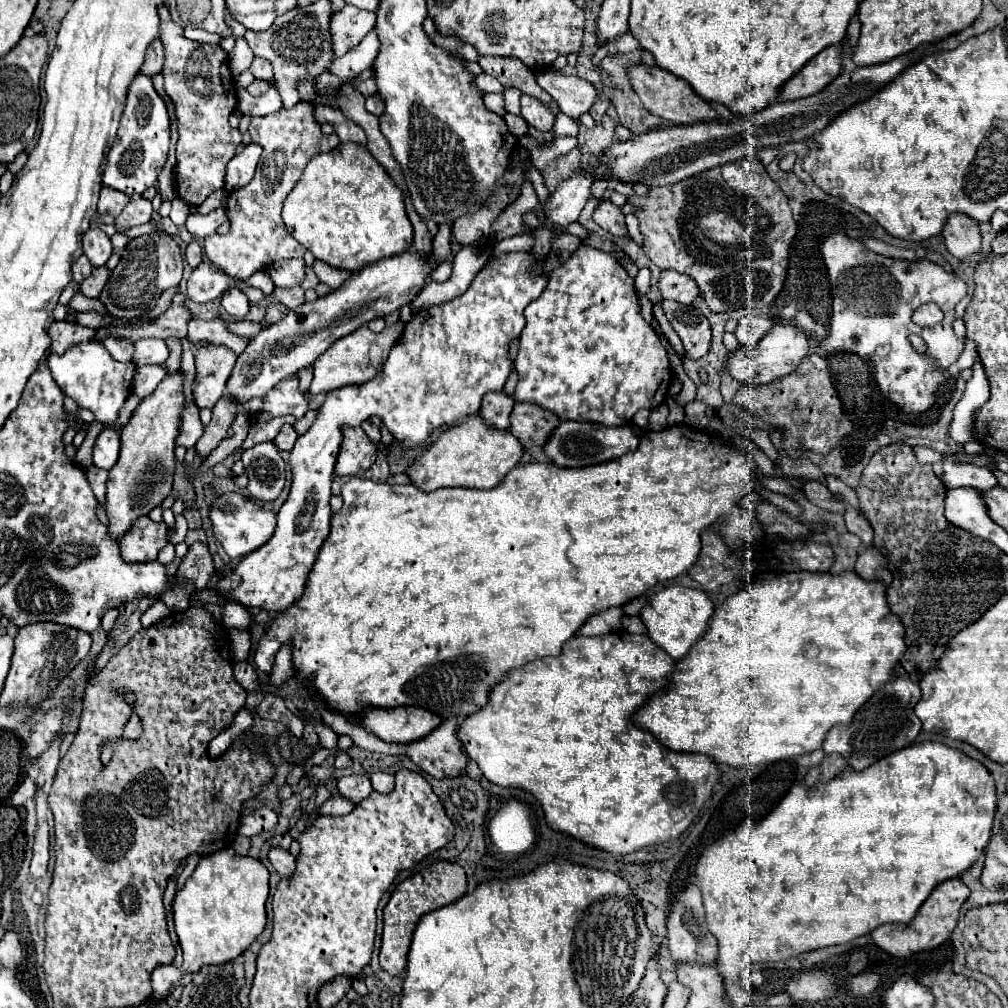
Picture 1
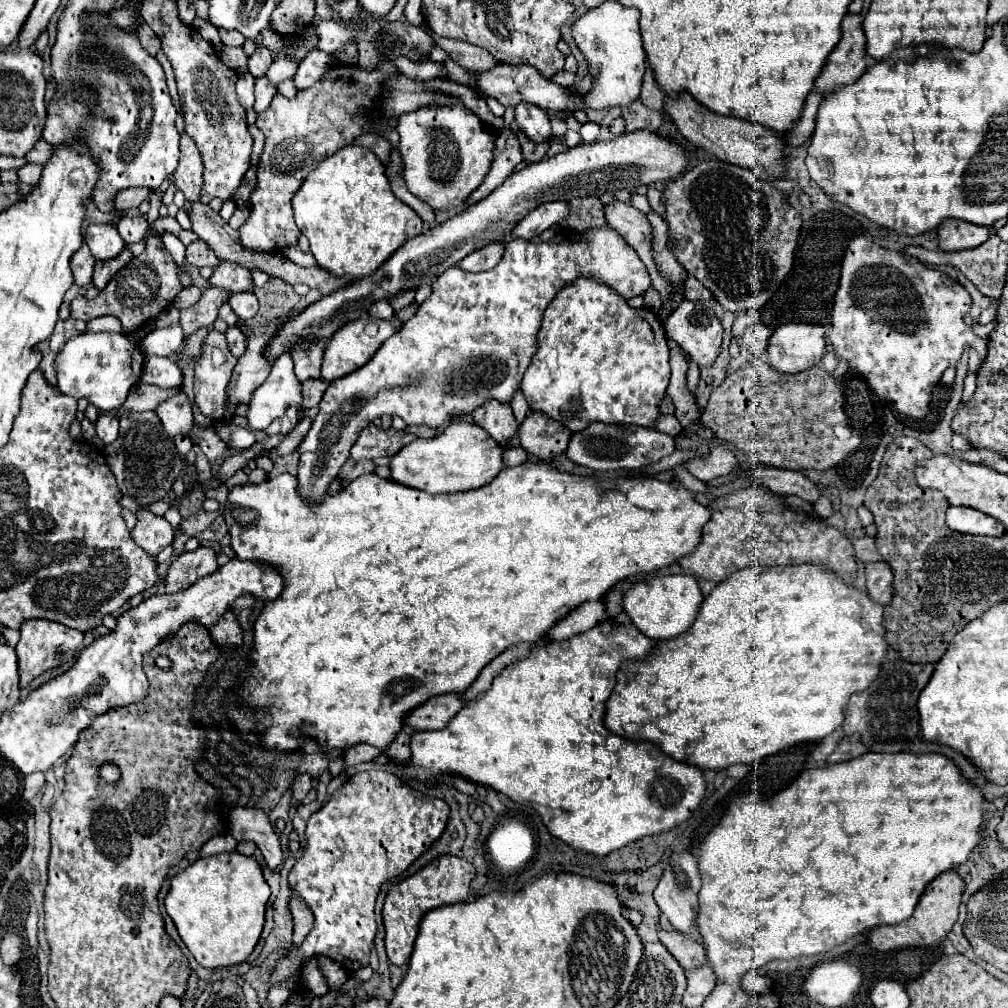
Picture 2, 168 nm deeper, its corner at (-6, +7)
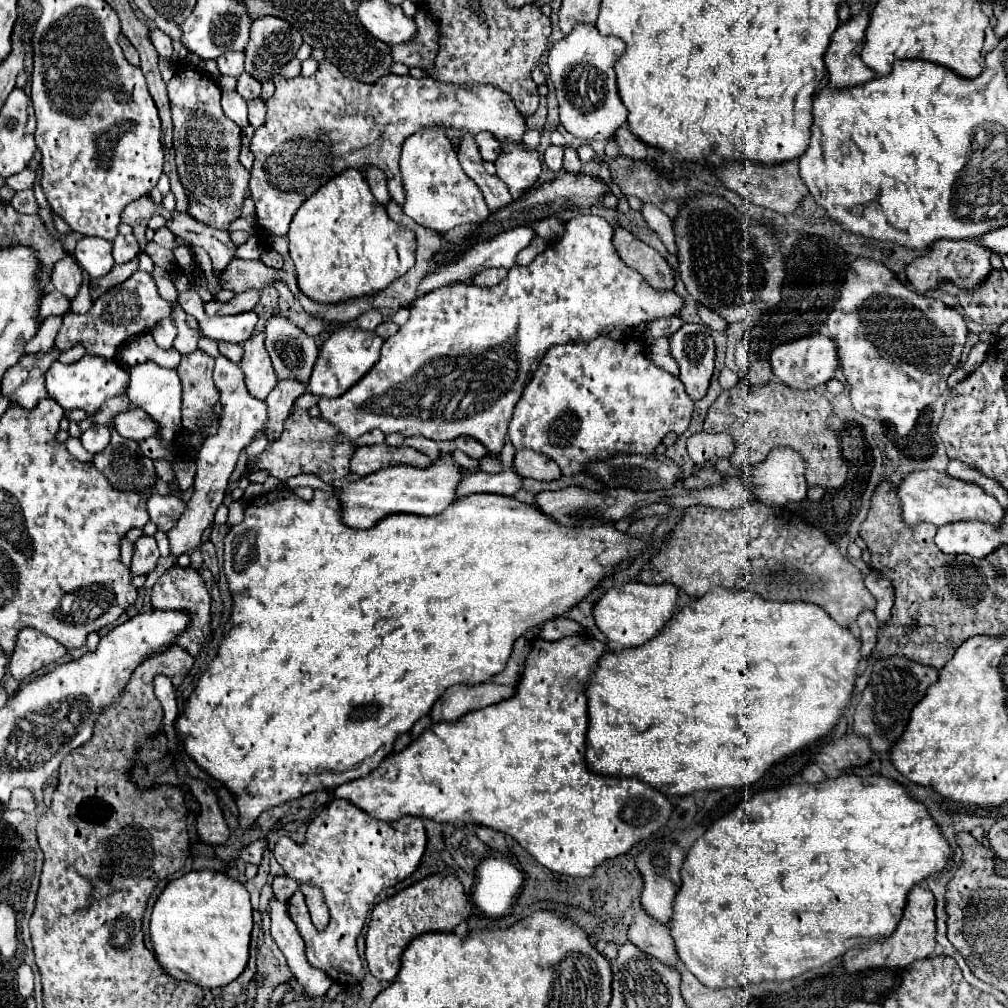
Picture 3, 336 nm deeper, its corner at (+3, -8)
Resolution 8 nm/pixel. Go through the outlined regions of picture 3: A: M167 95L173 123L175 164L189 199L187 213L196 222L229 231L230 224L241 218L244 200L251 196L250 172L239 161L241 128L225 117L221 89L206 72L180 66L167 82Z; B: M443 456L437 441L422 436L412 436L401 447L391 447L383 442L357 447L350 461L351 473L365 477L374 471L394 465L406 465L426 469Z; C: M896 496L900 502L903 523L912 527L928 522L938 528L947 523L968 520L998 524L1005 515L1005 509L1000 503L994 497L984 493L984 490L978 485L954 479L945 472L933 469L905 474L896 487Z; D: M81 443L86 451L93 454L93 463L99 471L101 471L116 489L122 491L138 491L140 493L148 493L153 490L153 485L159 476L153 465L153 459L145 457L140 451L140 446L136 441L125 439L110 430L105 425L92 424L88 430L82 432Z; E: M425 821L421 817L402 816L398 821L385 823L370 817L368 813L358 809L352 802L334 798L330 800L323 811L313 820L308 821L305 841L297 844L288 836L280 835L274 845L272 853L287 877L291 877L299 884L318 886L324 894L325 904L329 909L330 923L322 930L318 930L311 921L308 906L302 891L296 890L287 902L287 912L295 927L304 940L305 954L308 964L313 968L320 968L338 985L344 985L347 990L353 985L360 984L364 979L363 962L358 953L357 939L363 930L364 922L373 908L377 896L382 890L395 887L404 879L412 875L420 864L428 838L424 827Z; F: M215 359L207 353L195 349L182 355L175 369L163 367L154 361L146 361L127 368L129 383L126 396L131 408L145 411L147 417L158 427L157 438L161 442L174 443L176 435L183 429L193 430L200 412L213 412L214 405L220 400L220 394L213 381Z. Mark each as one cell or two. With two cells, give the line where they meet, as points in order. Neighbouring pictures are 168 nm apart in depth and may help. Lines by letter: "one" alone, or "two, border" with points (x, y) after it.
A: one
B: two, border (405, 445), (416, 448), (434, 460)
C: one
D: two, border (111, 430), (109, 443), (93, 454)
E: one
F: two, border (176, 368), (175, 370), (181, 384), (180, 422), (183, 428)

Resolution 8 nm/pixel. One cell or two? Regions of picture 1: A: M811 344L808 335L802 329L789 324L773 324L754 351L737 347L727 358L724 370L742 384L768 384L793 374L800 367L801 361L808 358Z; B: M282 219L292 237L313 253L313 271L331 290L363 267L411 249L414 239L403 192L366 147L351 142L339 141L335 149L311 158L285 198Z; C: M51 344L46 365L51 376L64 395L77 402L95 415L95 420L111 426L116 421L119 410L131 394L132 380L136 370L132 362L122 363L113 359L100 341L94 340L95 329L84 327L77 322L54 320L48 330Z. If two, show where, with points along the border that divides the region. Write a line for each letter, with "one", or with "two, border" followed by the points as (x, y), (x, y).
A: one
B: two, border (315, 260), (323, 260), (336, 268), (348, 270), (351, 273)
C: two, border (93, 340), (73, 343), (61, 354), (48, 354)

